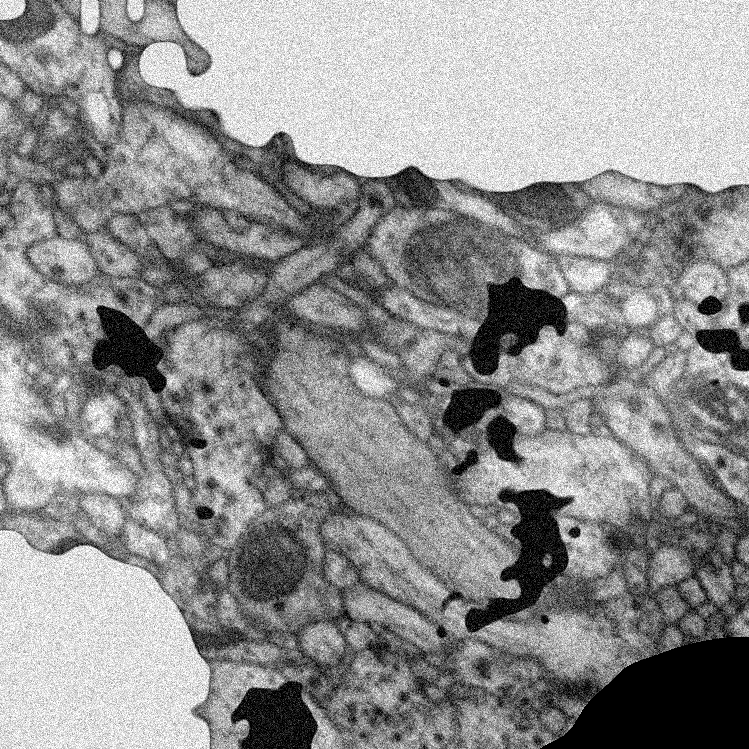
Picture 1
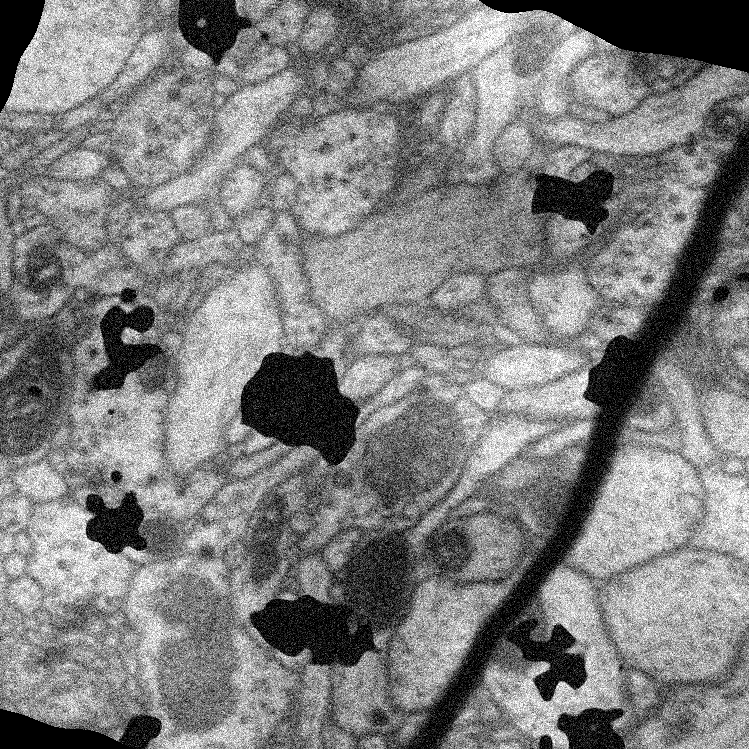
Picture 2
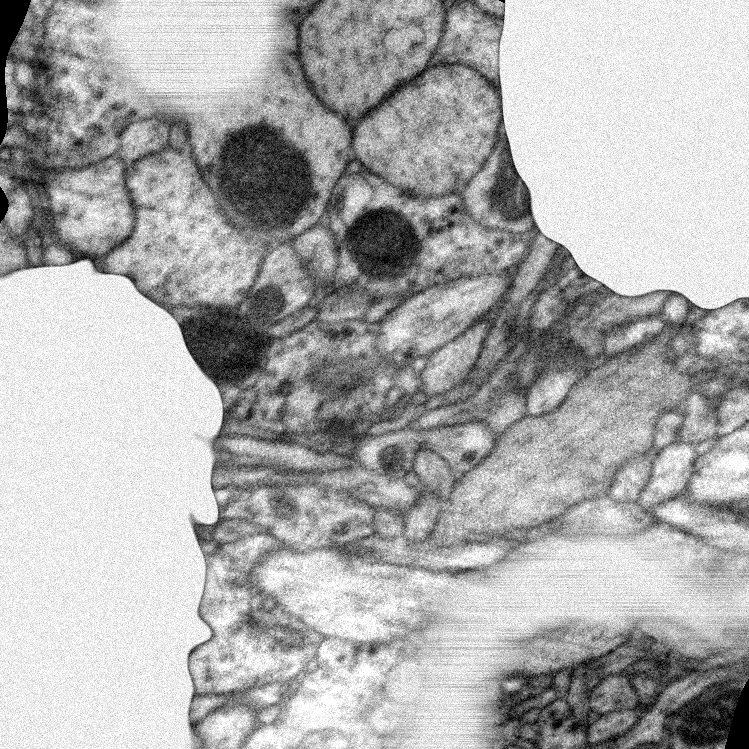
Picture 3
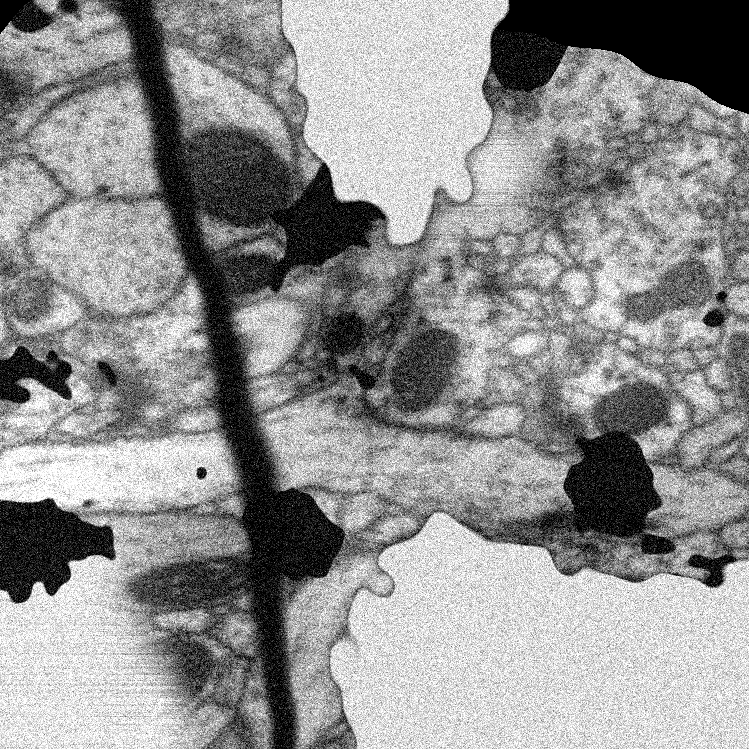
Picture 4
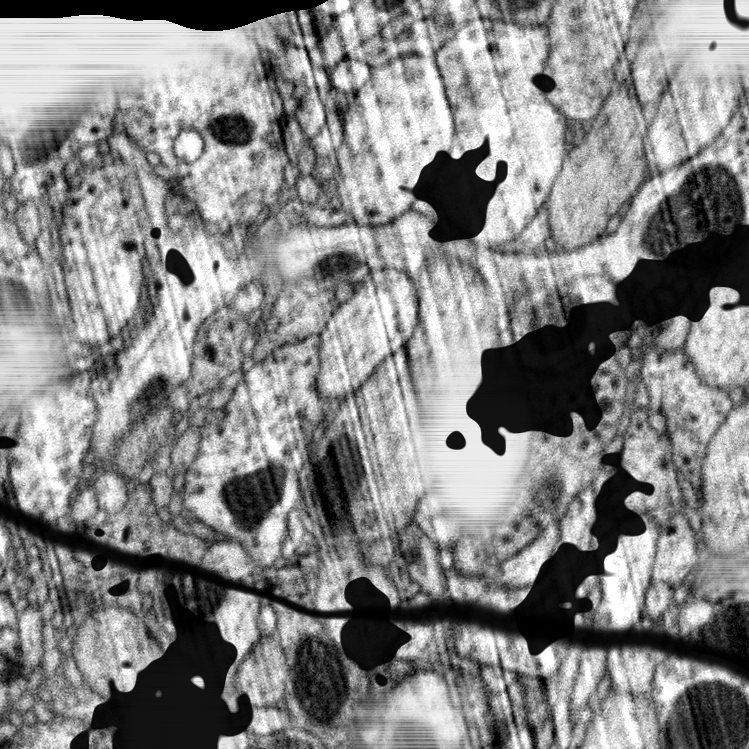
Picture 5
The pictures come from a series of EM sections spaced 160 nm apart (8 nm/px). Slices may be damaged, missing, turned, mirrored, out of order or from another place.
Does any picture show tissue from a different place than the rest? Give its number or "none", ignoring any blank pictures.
5

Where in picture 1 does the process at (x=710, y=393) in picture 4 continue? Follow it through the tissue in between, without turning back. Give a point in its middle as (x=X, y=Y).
(x=668, y=566)

